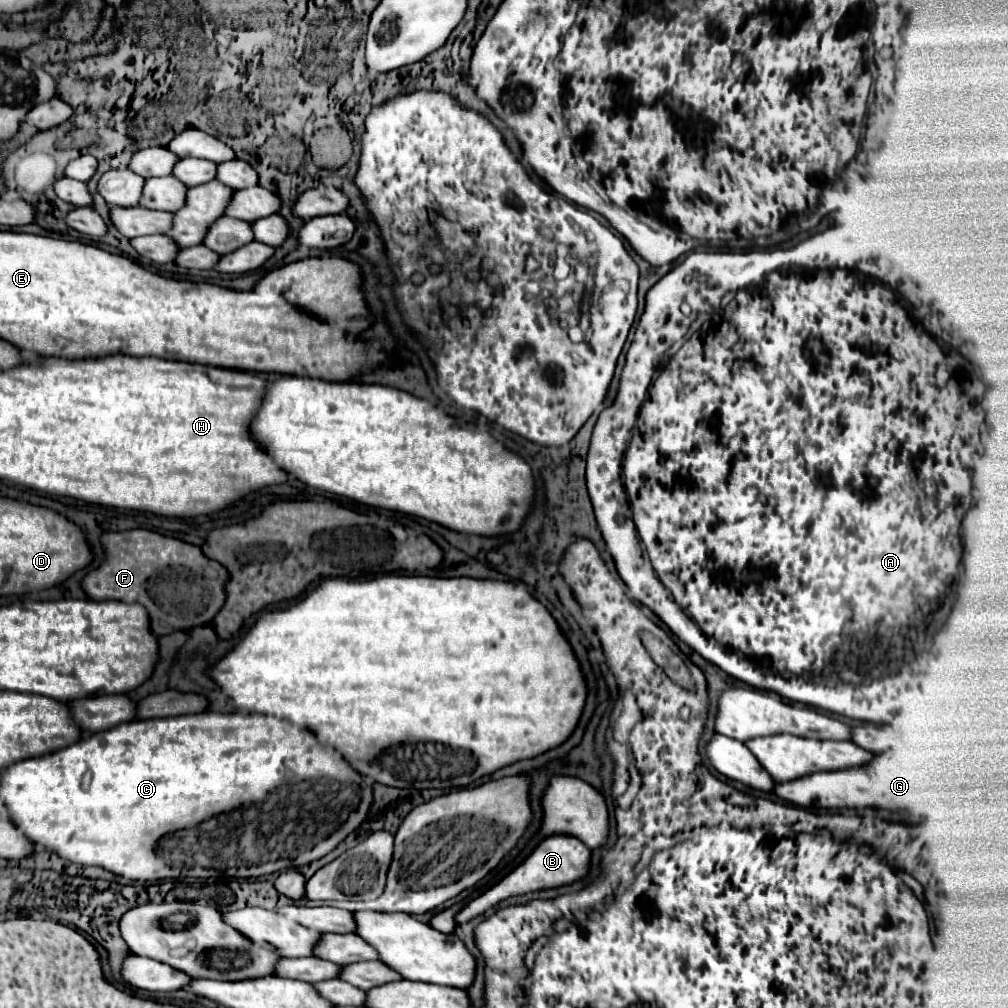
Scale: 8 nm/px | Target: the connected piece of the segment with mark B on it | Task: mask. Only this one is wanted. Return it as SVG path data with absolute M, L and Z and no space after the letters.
M563 833L549 835L529 853L529 857L523 863L519 863L497 885L493 885L483 895L479 895L471 903L467 903L457 913L457 925L471 921L473 917L485 913L489 907L493 907L495 903L499 903L499 901L503 901L507 897L529 893L529 891L537 891L537 889L547 889L547 887L559 887L559 885L565 885L565 883L573 883L573 881L581 879L587 873L587 867L589 867L589 847L583 841L579 841L577 837L563 835Z

